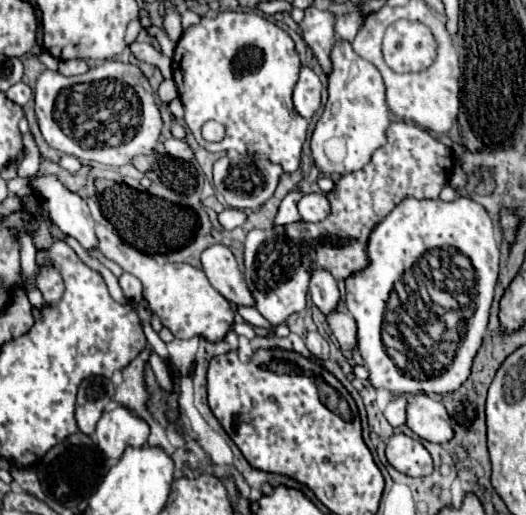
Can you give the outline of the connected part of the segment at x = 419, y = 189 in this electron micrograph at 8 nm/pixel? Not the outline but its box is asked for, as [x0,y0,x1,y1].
[244,122,454,326]

